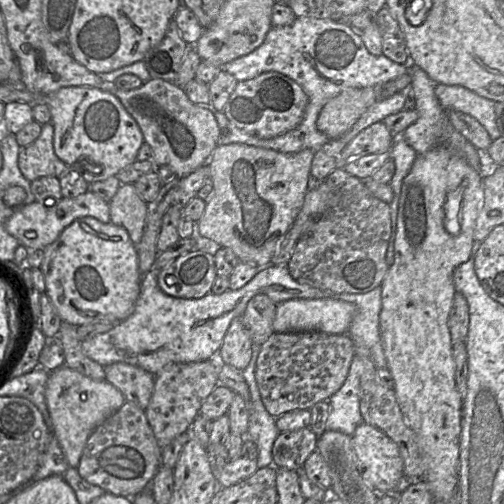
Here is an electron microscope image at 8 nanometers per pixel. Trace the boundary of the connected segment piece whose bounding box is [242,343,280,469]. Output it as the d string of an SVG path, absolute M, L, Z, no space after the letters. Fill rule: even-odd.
M252 343L252 356L242 375L250 392L250 415L247 438L251 439L258 449L258 469L273 465L272 447L280 433L276 428L275 418L265 409L255 378L256 361L261 346Z

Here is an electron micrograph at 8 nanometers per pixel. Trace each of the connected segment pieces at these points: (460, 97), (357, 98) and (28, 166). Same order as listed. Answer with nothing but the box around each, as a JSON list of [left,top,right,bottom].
[[435,84,502,140],[317,71,412,139],[18,122,67,182]]

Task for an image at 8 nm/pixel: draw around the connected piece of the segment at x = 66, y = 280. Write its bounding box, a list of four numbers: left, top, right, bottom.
[40,217,143,326]

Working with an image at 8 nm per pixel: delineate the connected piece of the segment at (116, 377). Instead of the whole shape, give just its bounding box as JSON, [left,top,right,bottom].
[104,362,155,411]

